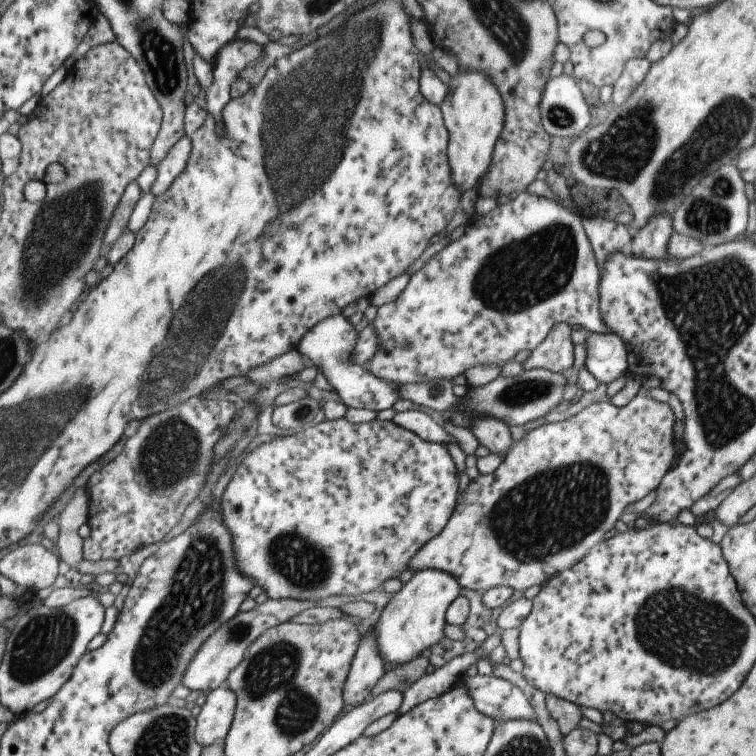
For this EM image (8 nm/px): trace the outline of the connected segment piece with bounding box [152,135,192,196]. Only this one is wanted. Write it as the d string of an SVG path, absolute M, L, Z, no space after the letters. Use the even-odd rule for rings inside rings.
M186 135L174 143L166 158L157 164L158 177L152 186L152 194L157 196L170 188L176 177L186 168L191 148L191 138Z

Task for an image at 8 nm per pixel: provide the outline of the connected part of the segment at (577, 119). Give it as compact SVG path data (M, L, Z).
M566 73L546 81L541 103L541 121L551 137L576 137L590 124L590 110L579 81Z

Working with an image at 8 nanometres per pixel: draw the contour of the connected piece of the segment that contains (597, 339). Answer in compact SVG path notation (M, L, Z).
M588 333L585 341L585 368L600 383L627 375L628 351L616 333Z

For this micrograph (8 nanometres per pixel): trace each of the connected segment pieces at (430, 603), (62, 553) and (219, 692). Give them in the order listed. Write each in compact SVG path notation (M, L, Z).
M438 569L416 571L401 590L395 592L374 625L379 651L385 662L397 662L397 666L408 663L444 637L447 608L460 594L461 588L456 578L447 572Z
M83 487L66 504L59 516L59 540L55 547L59 560L63 560L74 571L83 557L83 539L78 535L78 528L87 522L89 511L89 494Z
M226 684L207 692L207 699L197 717L195 737L203 748L224 742L237 707L237 696Z

